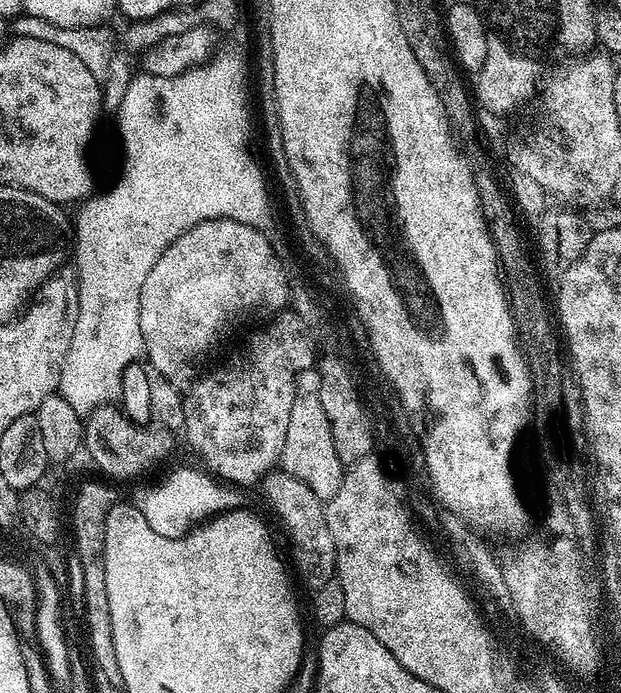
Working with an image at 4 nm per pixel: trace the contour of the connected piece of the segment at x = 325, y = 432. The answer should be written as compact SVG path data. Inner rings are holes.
M313 366L298 374L294 386L294 407L290 410L290 426L286 426L286 442L282 446L280 464L283 471L310 486L318 499L327 502L338 494L346 466L338 458L338 450L334 450L334 434L330 430L330 418L326 418L326 409L322 406L321 390L319 367Z

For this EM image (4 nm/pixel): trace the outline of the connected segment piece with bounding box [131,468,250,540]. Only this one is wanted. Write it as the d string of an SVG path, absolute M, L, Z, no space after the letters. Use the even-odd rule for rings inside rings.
M180 468L172 471L162 484L136 486L138 488L133 492L133 498L131 497L133 505L156 534L177 540L197 524L220 515L221 512L240 510L249 505L249 491L245 487L222 483L207 471L200 470Z

